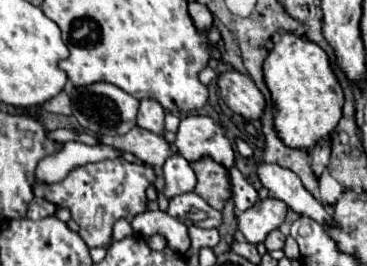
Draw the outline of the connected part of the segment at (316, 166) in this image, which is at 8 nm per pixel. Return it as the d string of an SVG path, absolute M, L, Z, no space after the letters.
M330 137L322 139L312 151L310 151L310 167L314 171L316 177L320 177L320 173L326 169L330 159Z

